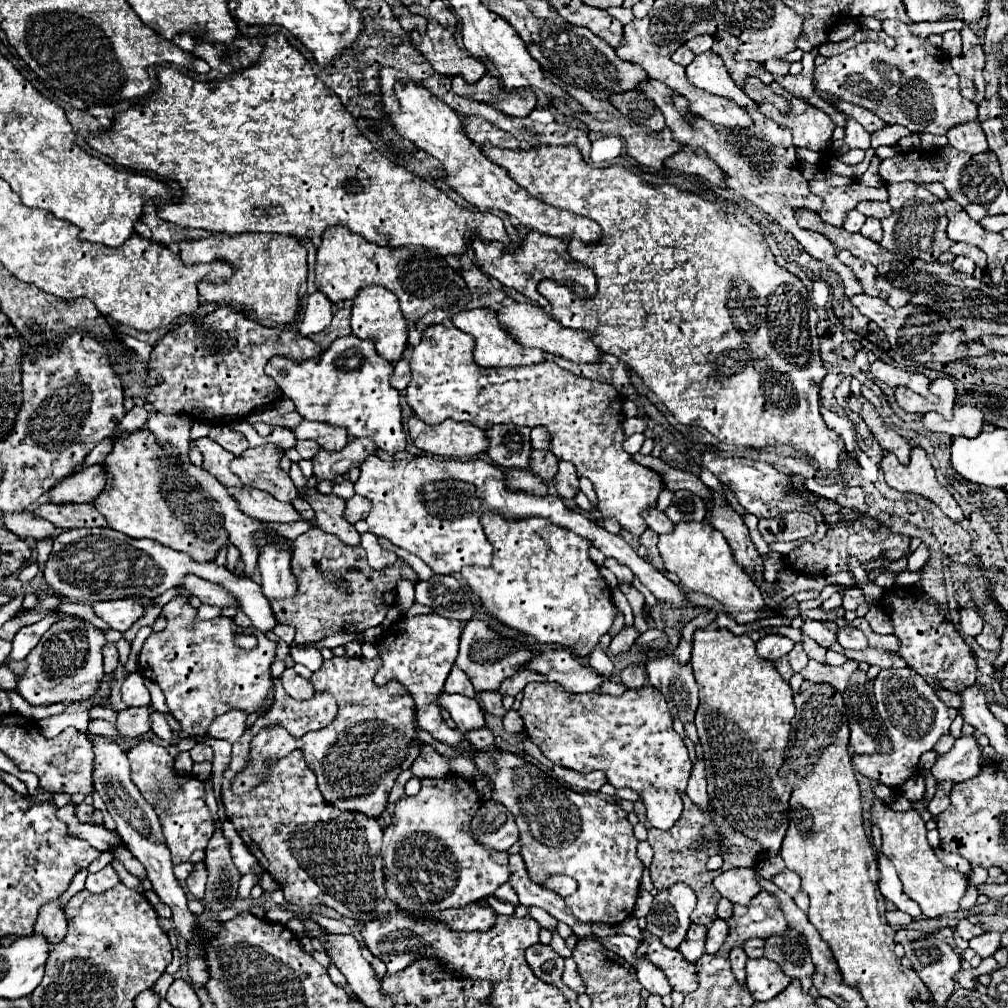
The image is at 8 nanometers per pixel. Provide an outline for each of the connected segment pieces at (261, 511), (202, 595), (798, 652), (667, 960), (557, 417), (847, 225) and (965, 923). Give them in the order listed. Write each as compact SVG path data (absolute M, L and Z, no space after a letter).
M226 487L232 499L240 505L242 513L246 513L252 519L258 521L278 521L278 523L290 523L298 521L300 515L294 511L290 503L282 503L274 499L272 495L266 495L266 491L258 491L254 487Z
M186 575L186 583L182 585L186 591L190 591L194 597L198 597L202 603L208 603L208 605L218 605L218 607L228 607L228 605L236 605L234 603L234 597L224 591L222 587L210 583L210 581L204 581L204 579L198 579L196 575Z
M796 643L794 649L788 653L788 661L790 661L790 665L792 665L794 671L802 671L802 669L806 667L806 663L808 663L808 655L802 651L800 643Z
M648 929L642 931L642 943L648 947L644 957L650 959L650 963L654 963L656 967L660 967L660 971L666 975L674 991L680 991L686 995L696 989L698 979L696 979L694 963L688 963L676 949L664 947L660 939L652 935Z
M432 325L422 333L420 345L412 349L410 369L412 381L404 389L406 401L416 417L430 425L438 425L444 419L468 421L480 429L490 429L496 423L512 423L512 425L544 425L552 435L552 453L558 459L570 461L576 467L578 477L586 477L592 481L594 491L598 495L598 511L602 517L614 517L624 531L638 537L648 529L642 511L652 509L660 491L664 489L662 477L638 463L622 449L622 441L626 439L622 433L622 397L620 393L600 381L592 381L586 377L578 377L566 369L560 369L552 361L544 361L528 367L504 367L504 369L482 369L472 359L474 339L472 335L446 325Z
M850 211L850 215L846 215L846 219L844 219L844 229L846 231L850 231L850 233L858 233L860 231L860 227L862 227L862 223L866 221L866 217L860 213L860 211Z
M962 919L958 925L956 925L956 933L962 937L962 939L972 939L972 937L976 937L976 935L980 935L982 933L982 929L978 927L978 925L972 925L968 919Z

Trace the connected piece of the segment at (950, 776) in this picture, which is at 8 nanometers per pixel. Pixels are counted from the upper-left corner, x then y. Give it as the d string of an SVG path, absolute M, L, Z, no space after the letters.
M974 737L956 739L954 747L948 753L938 755L930 773L934 775L936 783L944 781L962 783L974 779L974 775L980 773L980 747L976 745L976 739Z

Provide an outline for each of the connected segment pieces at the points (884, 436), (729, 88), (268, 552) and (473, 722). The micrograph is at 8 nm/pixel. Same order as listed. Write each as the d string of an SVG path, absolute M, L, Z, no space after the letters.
M862 399L862 409L860 409L860 417L866 421L868 429L872 431L874 439L880 443L880 447L886 453L894 453L902 465L908 463L908 455L910 455L910 445L904 437L900 437L898 433L894 433L890 427L886 427L882 423L882 419L878 417L878 413L872 409L872 405L868 401Z
M704 51L702 55L696 55L694 61L686 67L686 75L690 83L694 83L700 89L706 89L714 95L720 95L724 99L730 99L738 103L738 107L746 109L758 109L758 103L754 103L728 75L722 59L714 51Z
M270 545L258 557L258 567L262 575L262 593L270 601L294 599L298 593L296 579L290 567L290 553L286 545Z
M442 691L438 695L438 705L452 715L456 729L462 733L484 725L484 715L480 711L480 705L466 695L450 695Z

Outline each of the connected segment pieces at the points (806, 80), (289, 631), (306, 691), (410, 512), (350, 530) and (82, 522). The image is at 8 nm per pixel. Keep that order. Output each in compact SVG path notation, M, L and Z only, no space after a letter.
M814 47L814 51L804 53L802 57L802 73L800 75L774 75L774 81L778 85L782 85L790 95L798 97L798 99L806 99L810 105L818 107L820 97L814 97L814 89L812 89L812 71L814 71L814 57L818 55L818 47Z
M276 625L274 633L278 635L280 641L284 641L286 645L292 645L292 641L294 641L294 629L290 625Z
M286 669L282 675L280 675L280 681L282 681L282 687L284 691L292 697L292 699L298 699L298 701L304 701L304 699L310 699L314 695L314 687L308 679L296 675L292 669Z
M370 455L360 465L360 471L362 473L356 481L356 493L372 501L370 515L366 517L370 533L386 537L394 545L418 555L432 569L432 573L452 575L458 573L464 565L490 565L492 545L480 527L480 517L486 511L504 513L506 519L526 519L536 515L562 529L574 531L584 539L590 539L590 543L606 557L614 557L620 565L630 567L632 573L642 581L644 587L652 591L660 603L670 603L672 607L684 607L692 603L676 583L658 573L646 559L638 557L624 539L608 533L604 527L588 519L586 513L566 507L556 495L538 497L506 487L506 475L498 465L486 463L482 459L456 461L434 459L430 455L422 455L412 461L382 461L380 457Z
M304 489L304 499L314 509L314 523L328 533L334 533L348 547L360 545L360 533L344 517L344 501L336 495L320 495L316 489Z
M44 503L34 509L34 515L50 521L60 529L76 529L76 527L106 527L106 519L88 503Z

